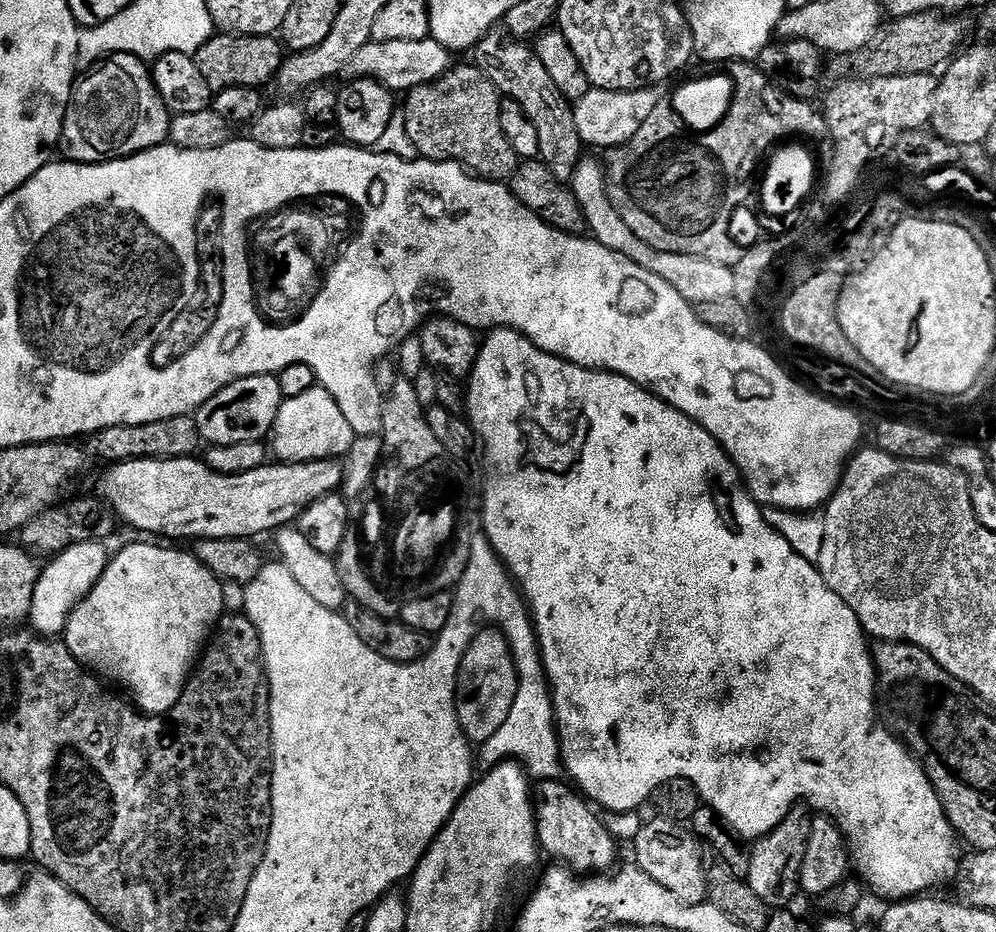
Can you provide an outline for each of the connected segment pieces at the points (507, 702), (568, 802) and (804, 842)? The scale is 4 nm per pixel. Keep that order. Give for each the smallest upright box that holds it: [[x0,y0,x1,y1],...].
[[456,630,519,745],[534,778,616,873],[746,814,809,910]]

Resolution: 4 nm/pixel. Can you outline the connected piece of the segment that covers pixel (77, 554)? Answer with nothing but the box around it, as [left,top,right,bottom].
[30,540,110,636]

